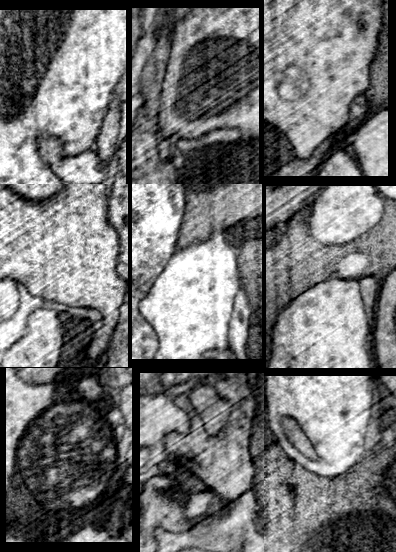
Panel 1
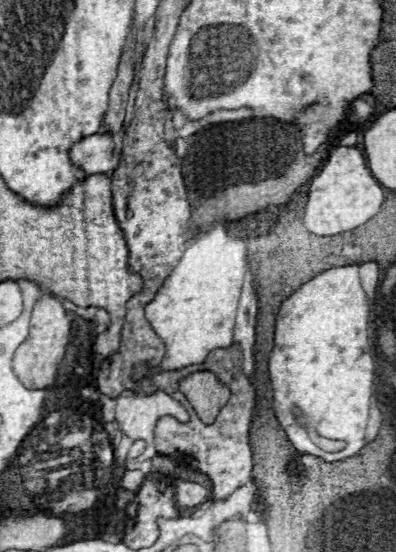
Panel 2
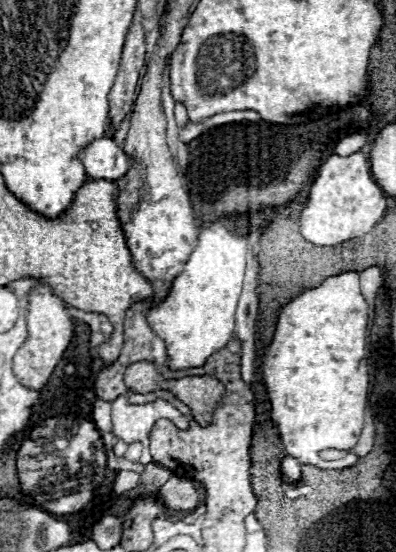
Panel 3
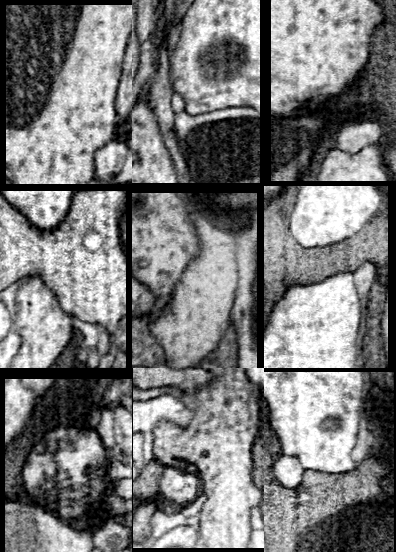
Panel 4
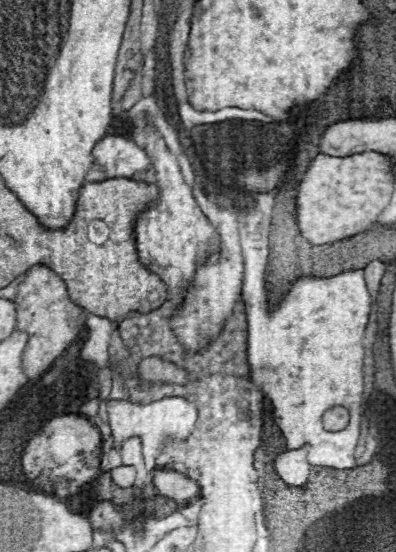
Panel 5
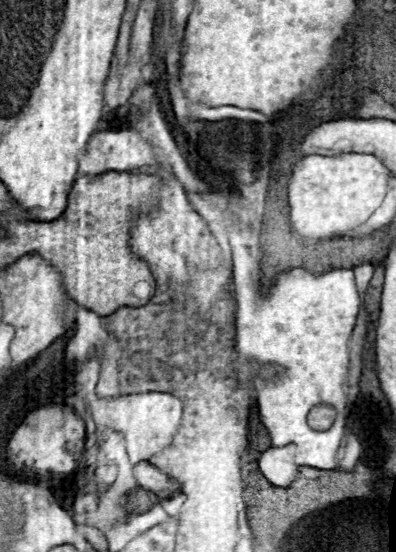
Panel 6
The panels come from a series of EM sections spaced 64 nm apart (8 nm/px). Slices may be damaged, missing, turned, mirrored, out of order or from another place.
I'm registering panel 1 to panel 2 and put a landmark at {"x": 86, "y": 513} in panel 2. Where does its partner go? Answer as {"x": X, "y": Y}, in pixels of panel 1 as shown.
{"x": 87, "y": 507}

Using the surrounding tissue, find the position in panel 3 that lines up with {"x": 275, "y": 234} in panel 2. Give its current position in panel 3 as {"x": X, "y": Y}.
{"x": 275, "y": 242}

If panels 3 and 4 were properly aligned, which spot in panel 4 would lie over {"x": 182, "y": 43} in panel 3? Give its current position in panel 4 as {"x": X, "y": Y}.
{"x": 178, "y": 42}

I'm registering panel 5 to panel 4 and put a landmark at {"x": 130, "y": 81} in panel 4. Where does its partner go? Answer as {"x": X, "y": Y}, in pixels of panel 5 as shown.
{"x": 124, "y": 77}

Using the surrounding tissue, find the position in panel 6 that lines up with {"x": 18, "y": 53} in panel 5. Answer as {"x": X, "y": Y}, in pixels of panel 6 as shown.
{"x": 13, "y": 44}

